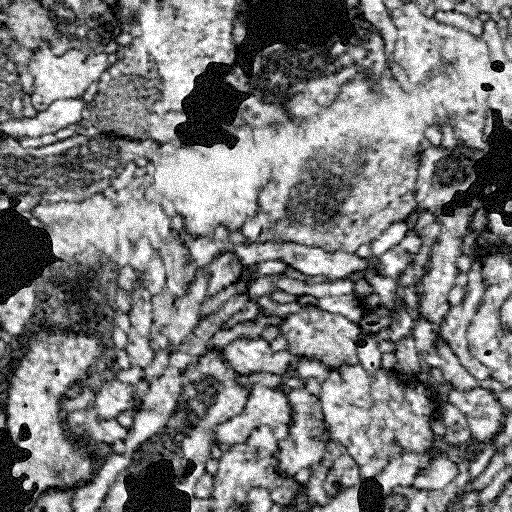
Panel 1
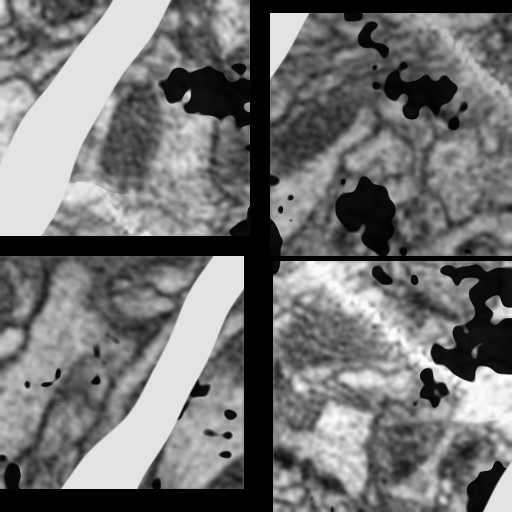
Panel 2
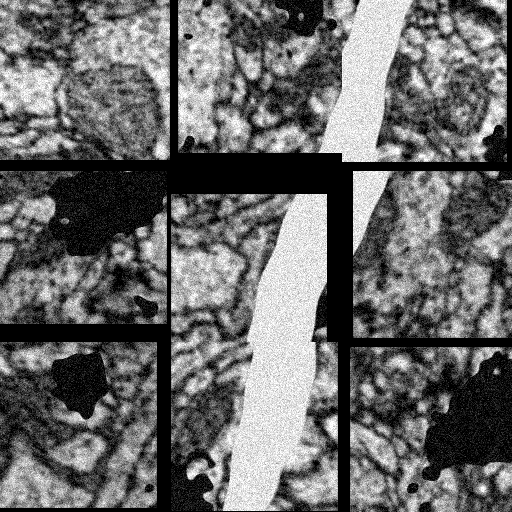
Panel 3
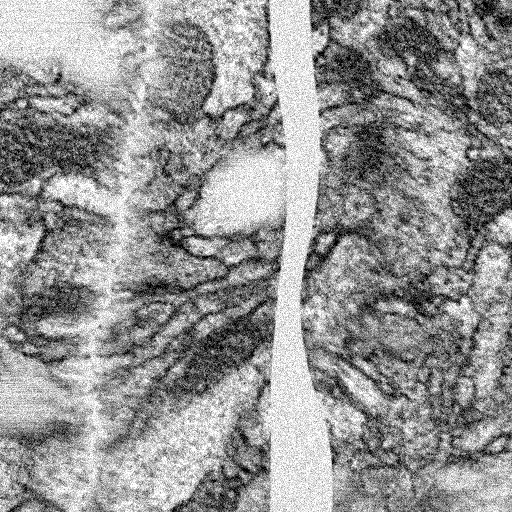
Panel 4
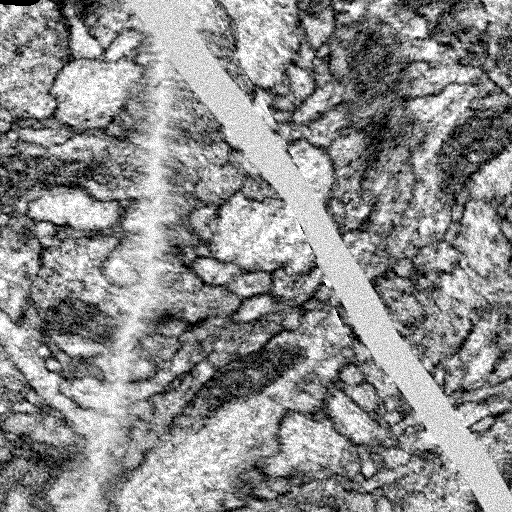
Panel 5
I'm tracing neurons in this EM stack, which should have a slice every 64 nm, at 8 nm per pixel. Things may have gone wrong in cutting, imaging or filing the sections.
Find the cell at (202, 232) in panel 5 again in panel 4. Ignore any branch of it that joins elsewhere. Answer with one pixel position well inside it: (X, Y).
(186, 203)

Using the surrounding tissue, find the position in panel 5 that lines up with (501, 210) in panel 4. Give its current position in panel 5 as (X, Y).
(489, 159)

